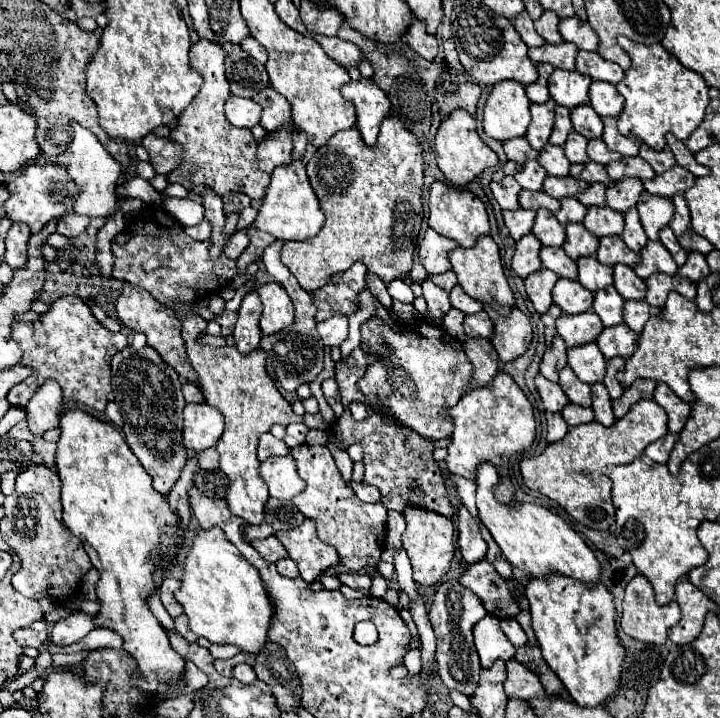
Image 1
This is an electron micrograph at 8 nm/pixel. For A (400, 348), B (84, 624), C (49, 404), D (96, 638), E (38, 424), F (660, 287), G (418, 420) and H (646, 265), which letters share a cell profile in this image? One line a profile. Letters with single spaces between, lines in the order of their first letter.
A G
B
C E
D
F
H

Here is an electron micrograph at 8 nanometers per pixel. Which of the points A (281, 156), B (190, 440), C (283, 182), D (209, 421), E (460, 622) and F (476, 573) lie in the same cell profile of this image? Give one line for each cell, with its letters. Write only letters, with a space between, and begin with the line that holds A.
A
B D
C
E
F

